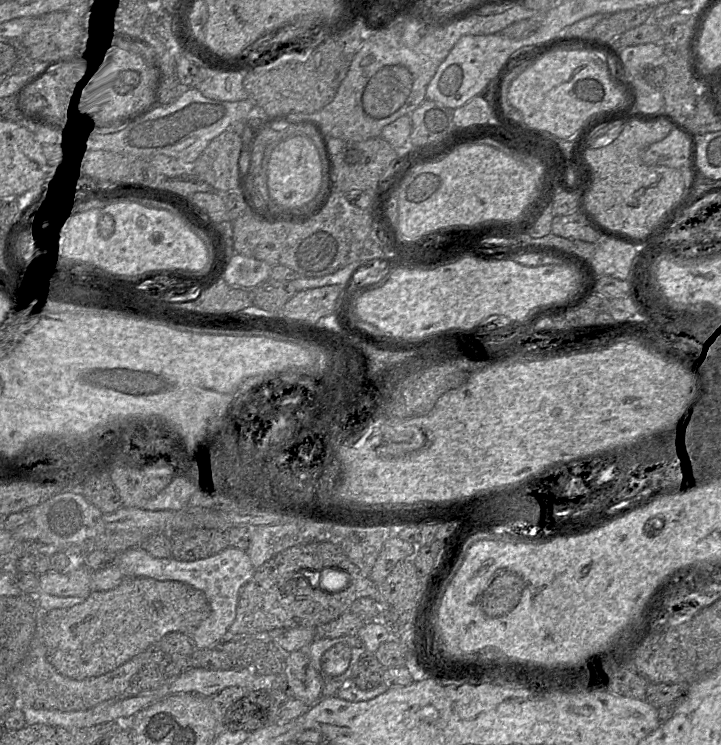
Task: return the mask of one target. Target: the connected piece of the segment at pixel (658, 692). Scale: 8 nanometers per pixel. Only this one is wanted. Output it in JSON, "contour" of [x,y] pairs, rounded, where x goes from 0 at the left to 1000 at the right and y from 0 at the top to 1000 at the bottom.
{"contour":[[[902,918],[893,938],[913,952],[914,966],[922,969],[932,962],[938,944],[950,934],[956,918]]]}

